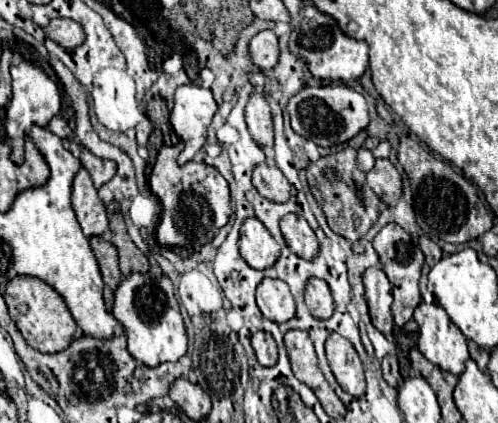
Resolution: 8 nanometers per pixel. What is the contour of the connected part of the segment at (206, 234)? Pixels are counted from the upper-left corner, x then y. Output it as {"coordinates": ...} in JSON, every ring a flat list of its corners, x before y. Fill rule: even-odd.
{"coordinates":[[182,141,171,146,164,145,159,150,149,178,149,186,163,206,161,222,157,226,157,240,161,246,169,248,195,248,207,244,213,240,217,230,227,224,231,214,225,178,205,162,187,162,185,166,179,166,177,158,183,147]]}

